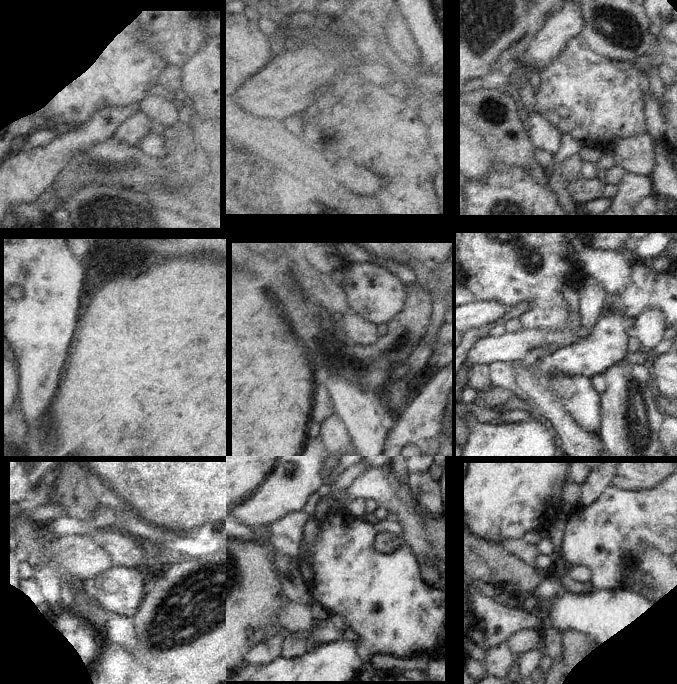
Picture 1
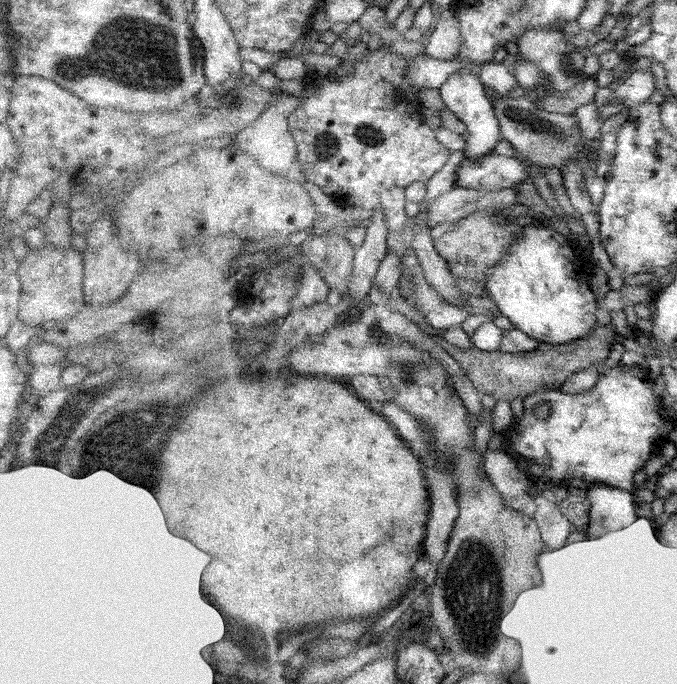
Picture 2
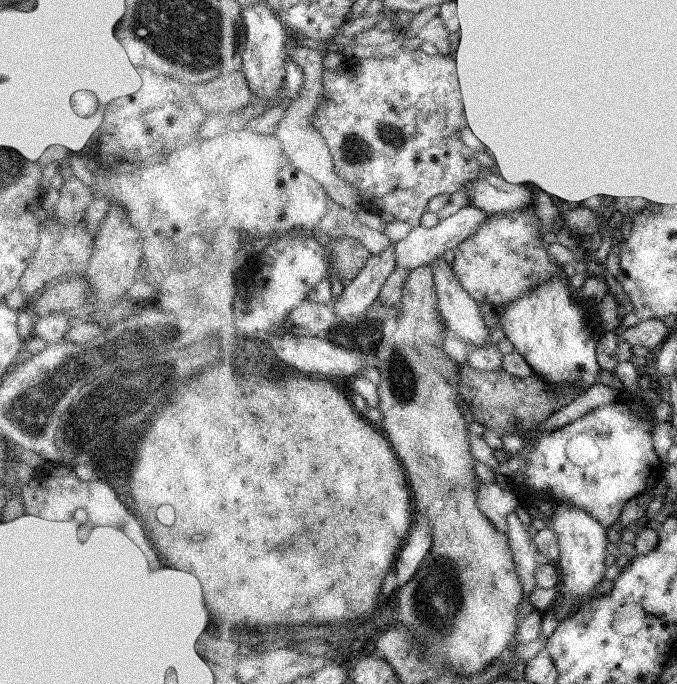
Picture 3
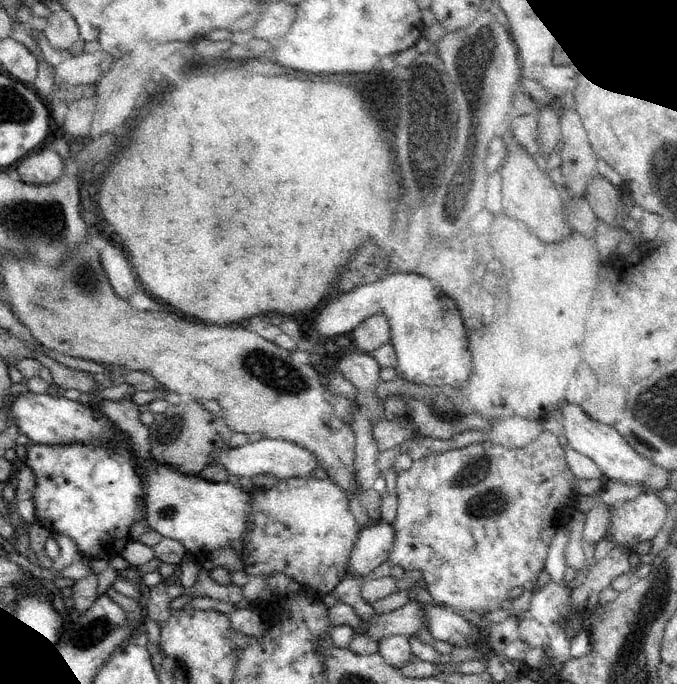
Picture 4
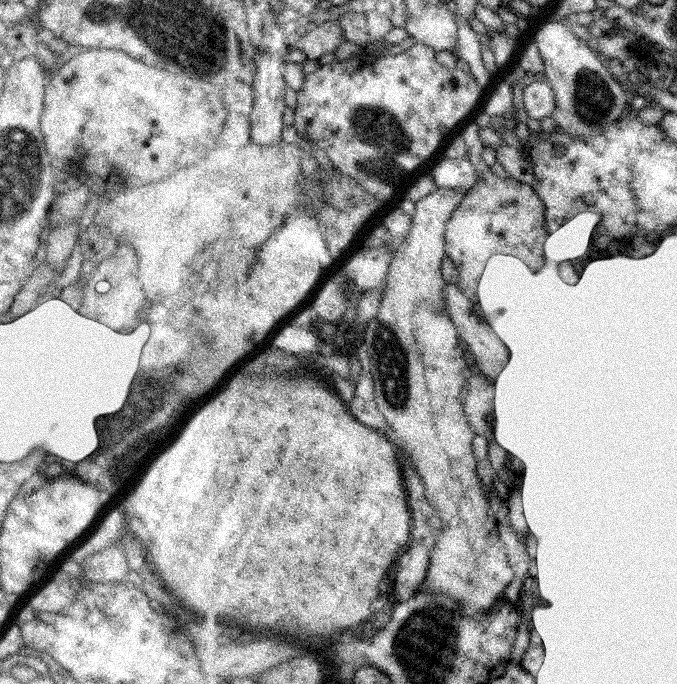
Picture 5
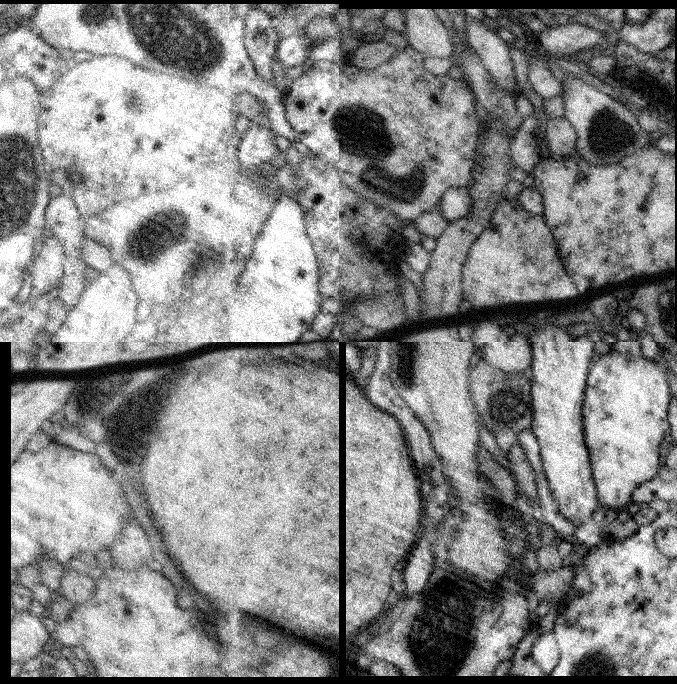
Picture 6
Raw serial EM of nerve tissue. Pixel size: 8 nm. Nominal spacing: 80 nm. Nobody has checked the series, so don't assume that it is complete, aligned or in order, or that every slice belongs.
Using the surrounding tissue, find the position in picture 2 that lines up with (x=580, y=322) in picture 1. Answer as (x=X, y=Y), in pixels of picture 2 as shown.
(x=448, y=130)

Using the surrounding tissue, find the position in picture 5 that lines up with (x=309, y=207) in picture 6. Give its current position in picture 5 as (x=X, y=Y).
(x=320, y=203)

